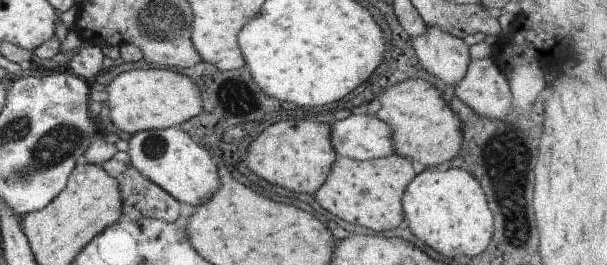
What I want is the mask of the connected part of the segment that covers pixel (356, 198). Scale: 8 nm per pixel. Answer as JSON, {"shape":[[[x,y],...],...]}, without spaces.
{"shape":[[[396,153],[371,160],[338,157],[320,189],[314,194],[326,211],[354,225],[364,225],[372,231],[388,231],[398,227],[405,215],[402,196],[408,184],[416,177],[411,161]]]}

